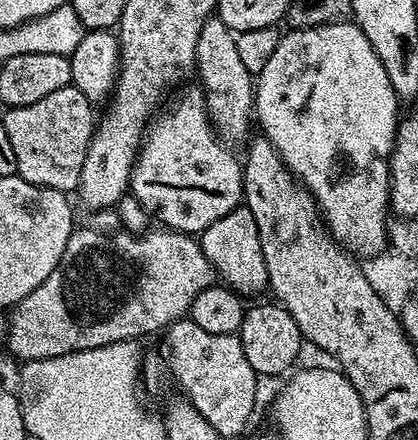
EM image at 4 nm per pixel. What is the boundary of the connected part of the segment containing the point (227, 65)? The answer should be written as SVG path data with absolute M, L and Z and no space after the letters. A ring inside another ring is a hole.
M218 17L205 21L202 31L198 33L198 49L196 50L195 74L200 74L198 85L204 90L204 104L208 110L208 120L212 122L212 130L229 145L236 145L236 142L247 140L250 132L248 126L254 123L254 77L238 57L238 45L236 44L237 32L232 31Z

